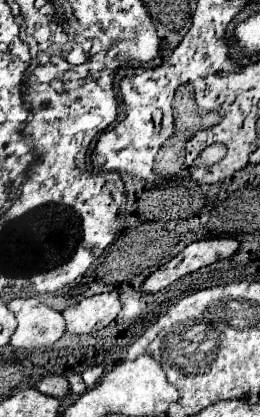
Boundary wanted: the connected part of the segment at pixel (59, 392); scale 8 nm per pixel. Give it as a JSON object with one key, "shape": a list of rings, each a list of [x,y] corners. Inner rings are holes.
{"shape":[[[46,376],[38,382],[36,386],[42,394],[48,394],[48,396],[54,396],[58,400],[62,400],[68,392],[70,392],[70,386],[68,386],[68,380],[64,376]]]}

